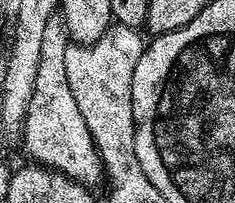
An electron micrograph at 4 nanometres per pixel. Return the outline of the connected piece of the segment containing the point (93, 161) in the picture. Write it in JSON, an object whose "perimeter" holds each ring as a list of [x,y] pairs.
{"perimeter":[[[53,16],[43,30],[39,71],[35,74],[35,89],[31,91],[31,101],[19,141],[25,144],[25,153],[30,162],[54,169],[79,185],[94,187],[103,181],[101,156],[91,139],[91,133],[87,131],[83,115],[79,115],[75,95],[71,95],[71,85],[67,83],[67,63],[63,63],[63,55],[70,44],[65,22],[60,16]]]}

